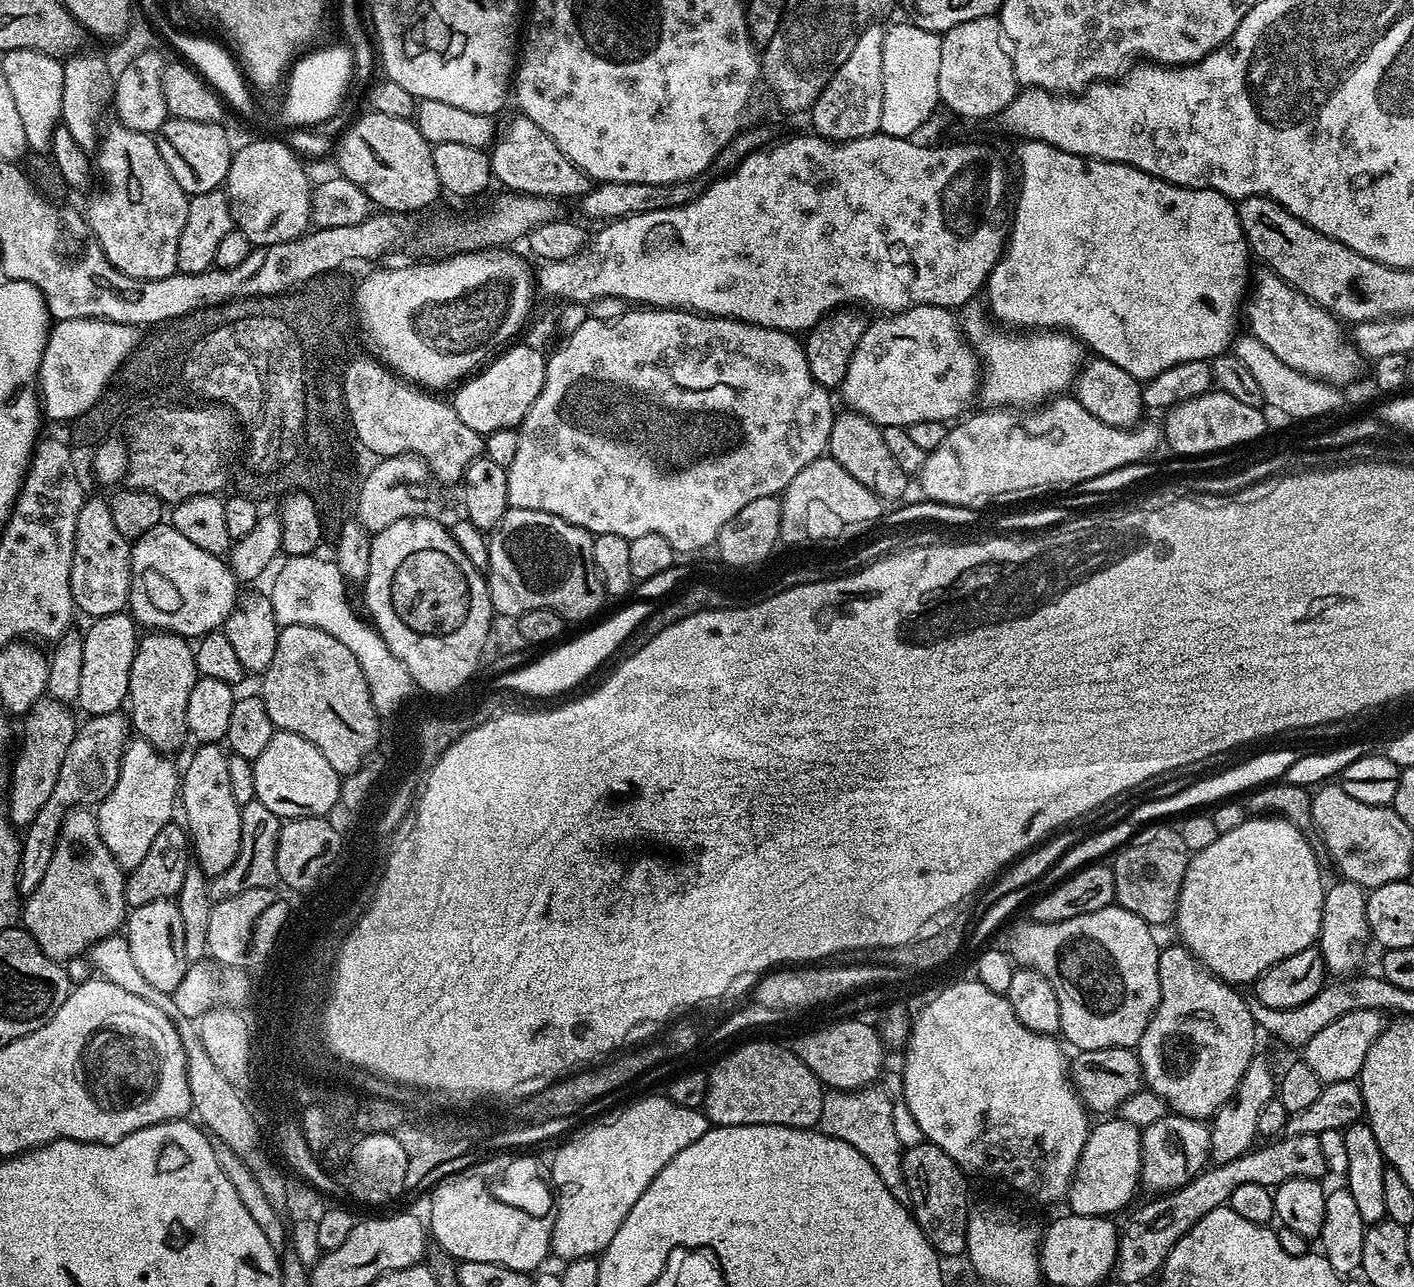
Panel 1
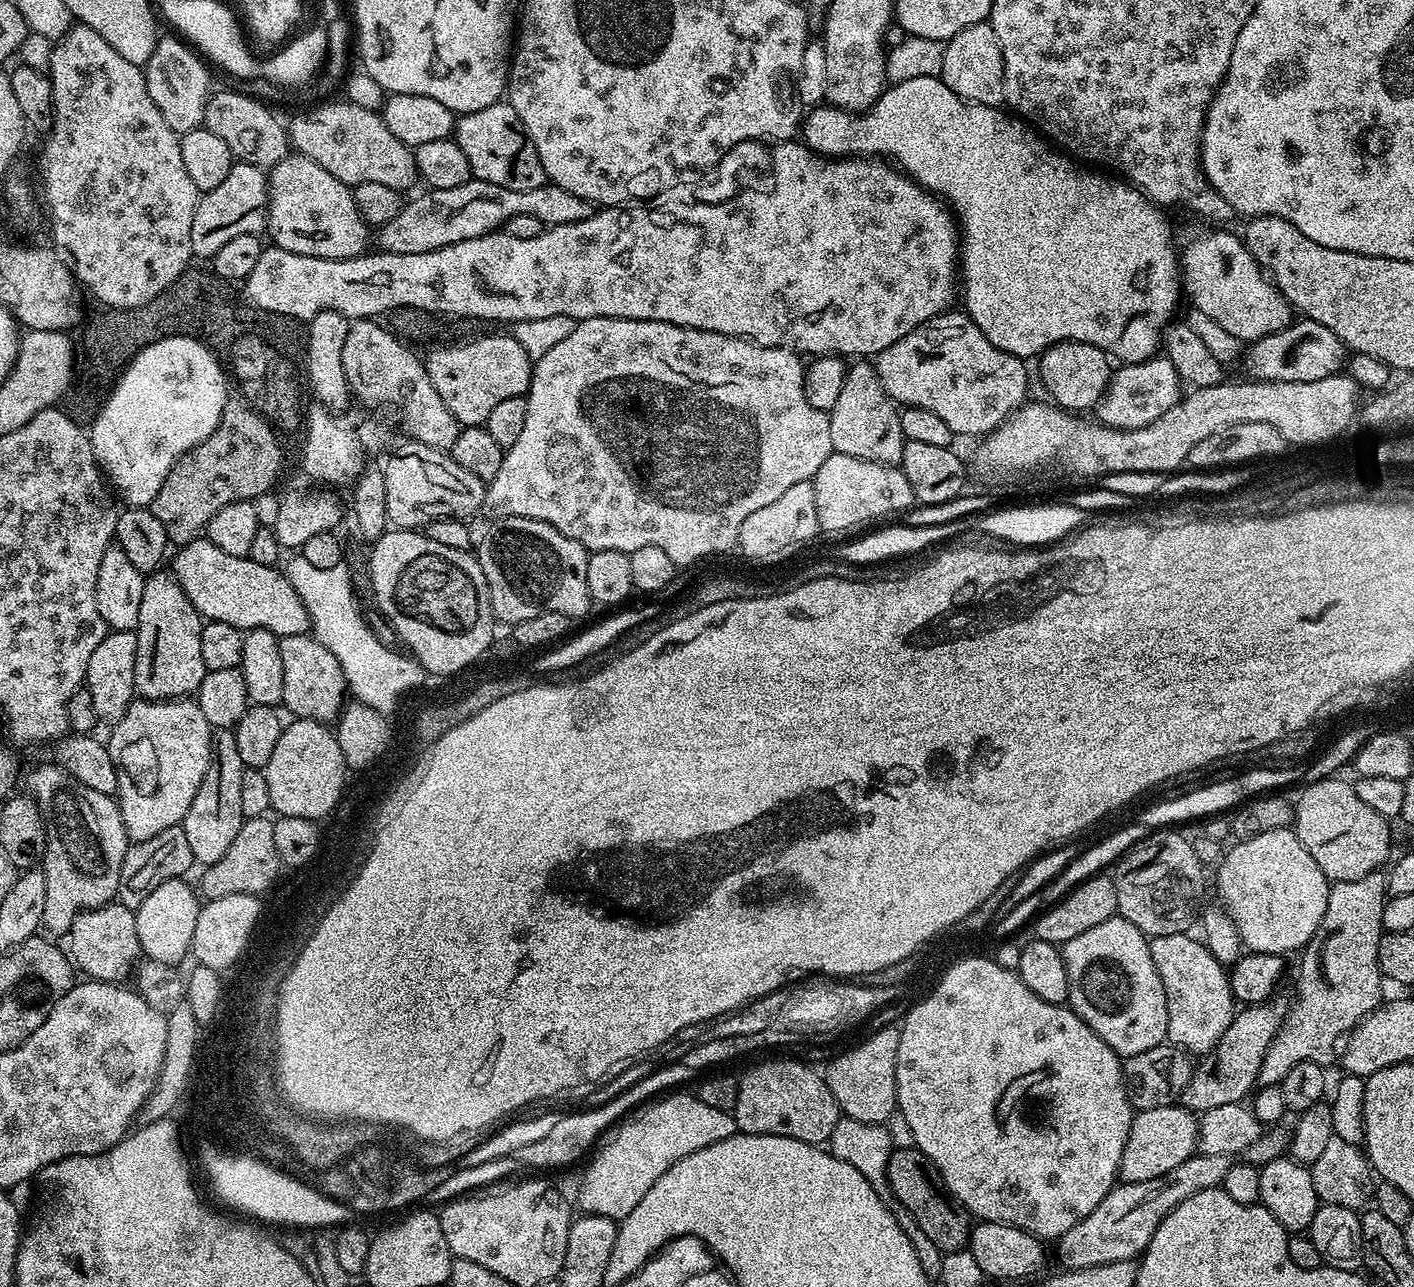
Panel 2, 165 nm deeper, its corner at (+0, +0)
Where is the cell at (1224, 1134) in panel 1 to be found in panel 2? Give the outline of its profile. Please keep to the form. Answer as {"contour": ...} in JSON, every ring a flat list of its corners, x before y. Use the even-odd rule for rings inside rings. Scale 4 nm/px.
{"contour":[[1383,871,1371,872,1357,880,1337,880,1329,887,1326,914,1322,914,1322,922,1314,939,1302,949,1304,957,1300,960,1300,977,1296,980,1296,1001,1291,1001,1288,1014,1277,1030,1274,1042,1270,1042,1270,1050,1266,1050,1266,1058,1262,1058,1259,1078,1261,1085,1280,1085,1282,1078,1286,1078,1286,1074,1290,1074,1290,1070,1294,1070,1294,1066,1298,1066,1298,1062,1303,1060,1328,1066,1335,1056,1337,1059,1341,1041,1364,1017,1380,1007,1382,977,1378,966,1378,942,1384,932,1382,910,1385,899,1386,876]]}

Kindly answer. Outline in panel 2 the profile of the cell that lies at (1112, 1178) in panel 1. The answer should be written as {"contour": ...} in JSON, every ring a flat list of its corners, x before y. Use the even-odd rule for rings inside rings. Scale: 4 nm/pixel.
{"contour":[[1175,1103,1137,1111,1126,1138,1126,1150,1122,1150,1119,1179,1125,1184,1150,1182,1150,1178,1158,1178,1174,1170,1174,1166,1182,1166,1182,1162,1197,1155,1201,1131,1197,1113]]}

